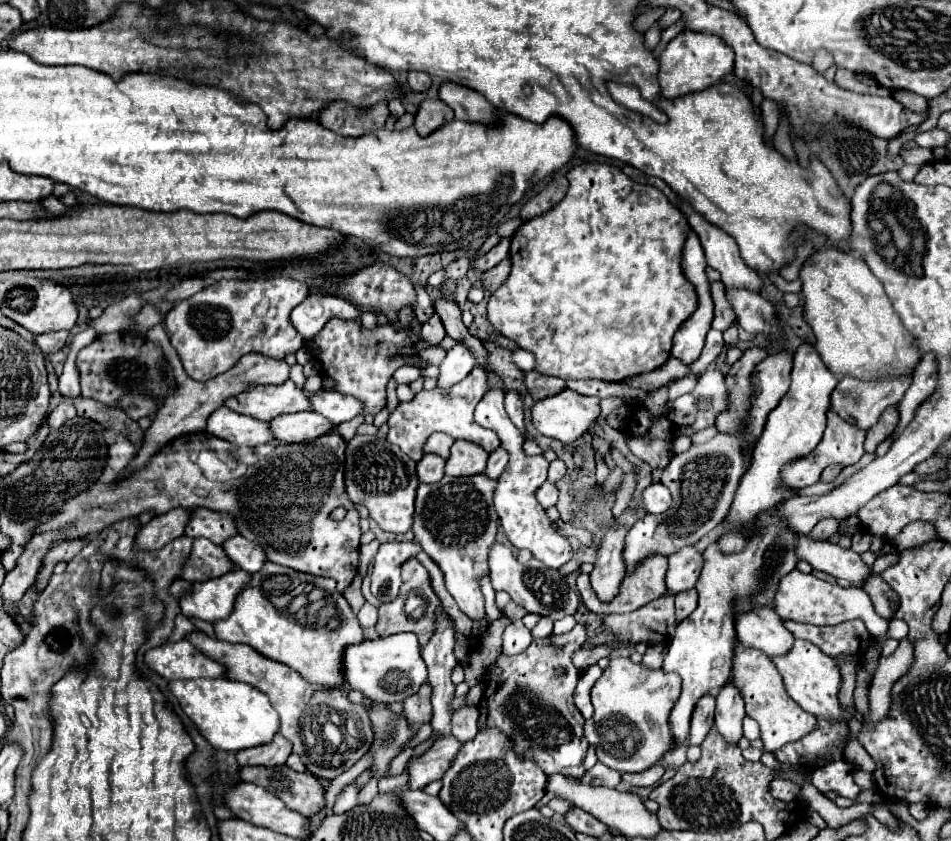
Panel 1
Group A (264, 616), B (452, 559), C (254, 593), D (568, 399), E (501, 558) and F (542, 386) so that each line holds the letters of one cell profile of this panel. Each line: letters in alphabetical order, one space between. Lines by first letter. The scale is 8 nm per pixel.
A C
B
D
E
F

